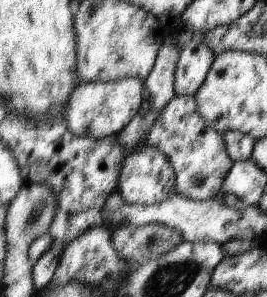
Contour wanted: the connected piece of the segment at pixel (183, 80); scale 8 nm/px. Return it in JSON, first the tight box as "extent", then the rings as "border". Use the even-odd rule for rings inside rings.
{"extent":[174,32,216,96],"border":[[[203,32],[193,33],[179,54],[175,72],[174,92],[178,96],[192,96],[200,90],[213,66],[216,53],[206,44]]]}

